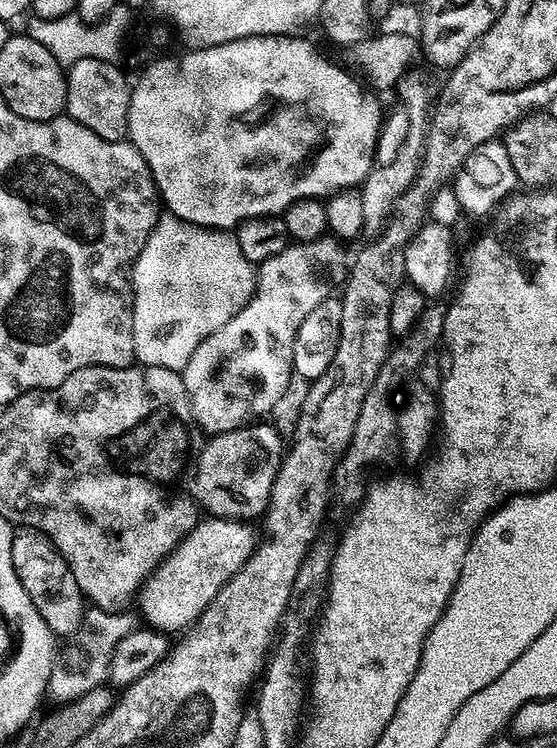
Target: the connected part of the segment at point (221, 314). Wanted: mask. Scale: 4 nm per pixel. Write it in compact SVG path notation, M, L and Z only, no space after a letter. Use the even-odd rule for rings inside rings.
M161 215L130 273L136 360L143 366L162 366L175 372L183 370L200 343L226 326L226 322L256 295L257 275L257 265L242 254L242 246L238 246L231 231L200 228L174 215Z

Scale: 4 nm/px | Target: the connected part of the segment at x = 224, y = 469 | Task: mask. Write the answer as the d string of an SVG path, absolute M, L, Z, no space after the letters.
M252 422L242 428L235 428L229 432L222 432L211 437L212 440L200 452L196 460L196 500L195 503L209 517L222 520L255 521L263 517L268 511L270 494L274 486L274 478L284 460L286 440L279 436L268 422Z

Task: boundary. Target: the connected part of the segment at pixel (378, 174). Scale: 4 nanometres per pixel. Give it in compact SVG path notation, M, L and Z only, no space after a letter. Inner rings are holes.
M416 80L413 84L407 84L405 83L399 89L400 96L404 99L404 112L408 115L408 125L404 128L404 137L401 138L396 153L385 164L377 163L373 166L359 189L363 217L365 218L364 232L368 234L370 232L372 232L371 234L379 233L380 229L388 223L388 215L392 213L392 205L414 182L420 164L424 160L430 113L434 108L434 88L432 92L431 86L424 80Z

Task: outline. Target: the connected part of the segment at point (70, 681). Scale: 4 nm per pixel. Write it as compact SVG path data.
M95 606L85 611L80 628L75 634L67 637L65 644L68 645L59 649L56 659L52 662L47 690L49 697L53 696L56 702L67 702L101 687L111 677L114 650L122 642L122 638L126 638L126 634L130 634L138 626L138 620L130 613L128 610L103 612Z

